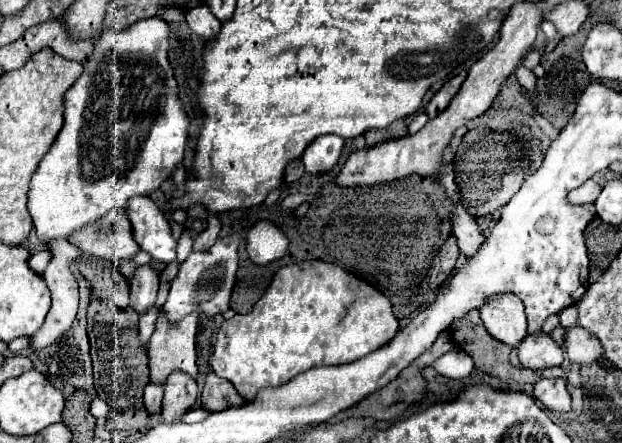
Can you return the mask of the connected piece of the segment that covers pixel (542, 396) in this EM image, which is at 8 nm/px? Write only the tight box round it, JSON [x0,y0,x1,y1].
[534,378,570,414]

